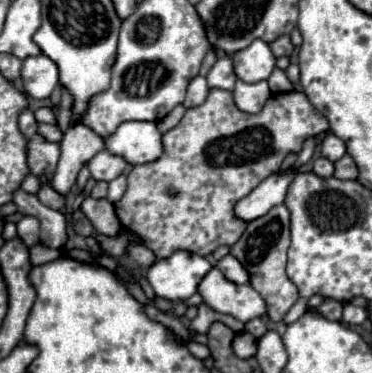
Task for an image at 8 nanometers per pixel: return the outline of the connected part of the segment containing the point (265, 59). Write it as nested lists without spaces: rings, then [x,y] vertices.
[[[261,39],[253,41],[249,47],[237,51],[233,55],[235,75],[245,83],[257,83],[263,79],[269,79],[269,75],[275,69],[275,57],[269,49],[269,45]]]

